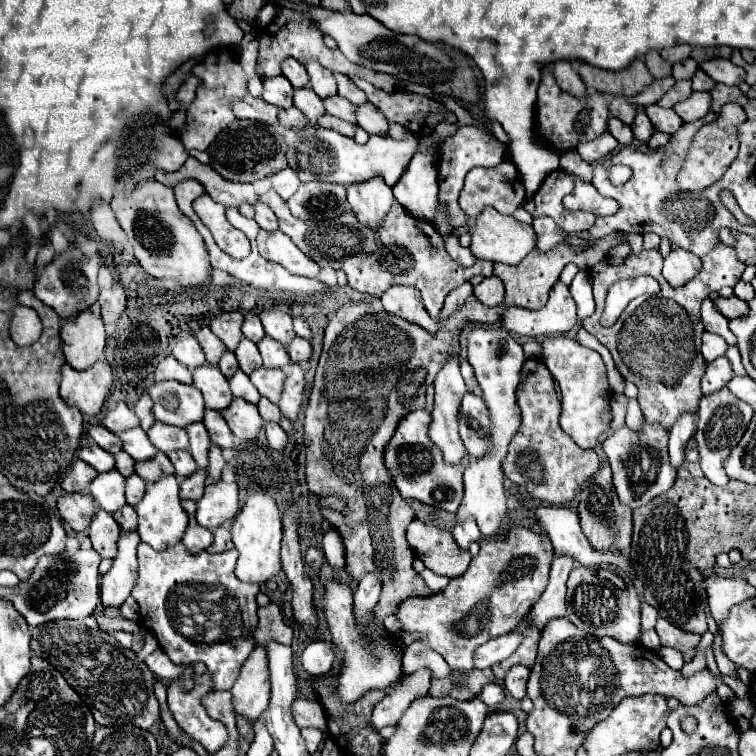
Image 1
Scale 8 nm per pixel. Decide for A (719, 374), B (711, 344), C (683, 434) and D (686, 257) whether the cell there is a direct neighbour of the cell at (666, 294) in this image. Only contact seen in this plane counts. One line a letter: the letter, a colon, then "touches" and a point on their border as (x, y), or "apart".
A: touches (701, 379)
B: touches (700, 348)
C: touches (682, 413)
D: touches (681, 285)

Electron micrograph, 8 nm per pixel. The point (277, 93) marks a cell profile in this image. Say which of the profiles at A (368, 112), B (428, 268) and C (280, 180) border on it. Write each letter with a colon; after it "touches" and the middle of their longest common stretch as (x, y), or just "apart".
A: apart
B: apart
C: apart

